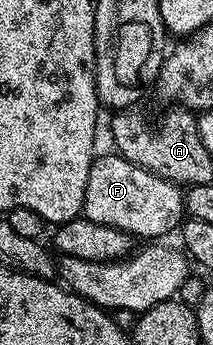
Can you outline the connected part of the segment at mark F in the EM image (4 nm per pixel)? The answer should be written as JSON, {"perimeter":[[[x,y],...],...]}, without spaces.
{"perimeter":[[[102,154],[93,157],[90,176],[86,176],[83,217],[137,239],[144,238],[140,240],[163,239],[160,237],[167,230],[175,231],[181,225],[186,214],[186,194],[181,187],[126,160],[120,154]]]}

